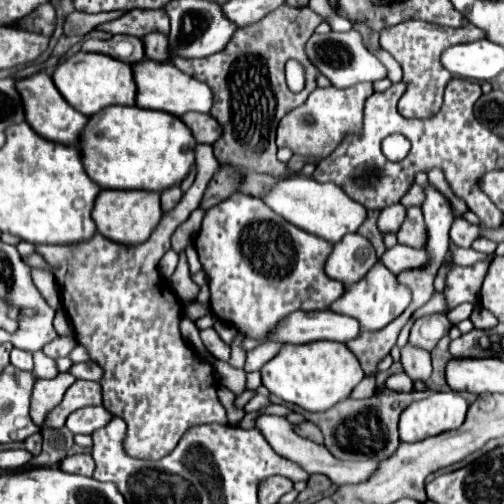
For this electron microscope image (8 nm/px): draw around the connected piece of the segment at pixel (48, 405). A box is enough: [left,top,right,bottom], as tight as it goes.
[30,372,76,426]

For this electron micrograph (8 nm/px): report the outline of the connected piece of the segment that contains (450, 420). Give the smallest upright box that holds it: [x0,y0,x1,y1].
[400,392,466,442]

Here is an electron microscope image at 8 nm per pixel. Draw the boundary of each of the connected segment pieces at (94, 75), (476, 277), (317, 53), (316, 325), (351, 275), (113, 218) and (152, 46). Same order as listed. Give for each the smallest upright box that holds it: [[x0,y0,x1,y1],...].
[[52,52,136,116],[442,254,494,314],[306,30,386,88],[276,310,360,344],[324,234,376,288],[92,190,160,246],[142,34,168,62]]

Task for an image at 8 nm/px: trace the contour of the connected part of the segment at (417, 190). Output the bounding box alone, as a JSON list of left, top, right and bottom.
[402,184,424,208]

